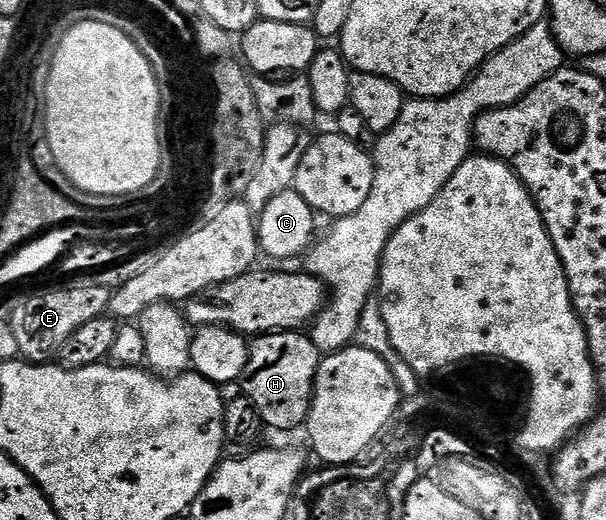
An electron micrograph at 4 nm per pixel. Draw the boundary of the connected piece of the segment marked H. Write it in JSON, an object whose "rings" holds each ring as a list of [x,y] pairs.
{"rings":[[[302,331],[269,332],[254,337],[248,347],[241,392],[255,409],[256,417],[279,432],[287,432],[298,424],[300,427],[311,405],[311,387],[315,385],[320,359],[321,353]]]}

